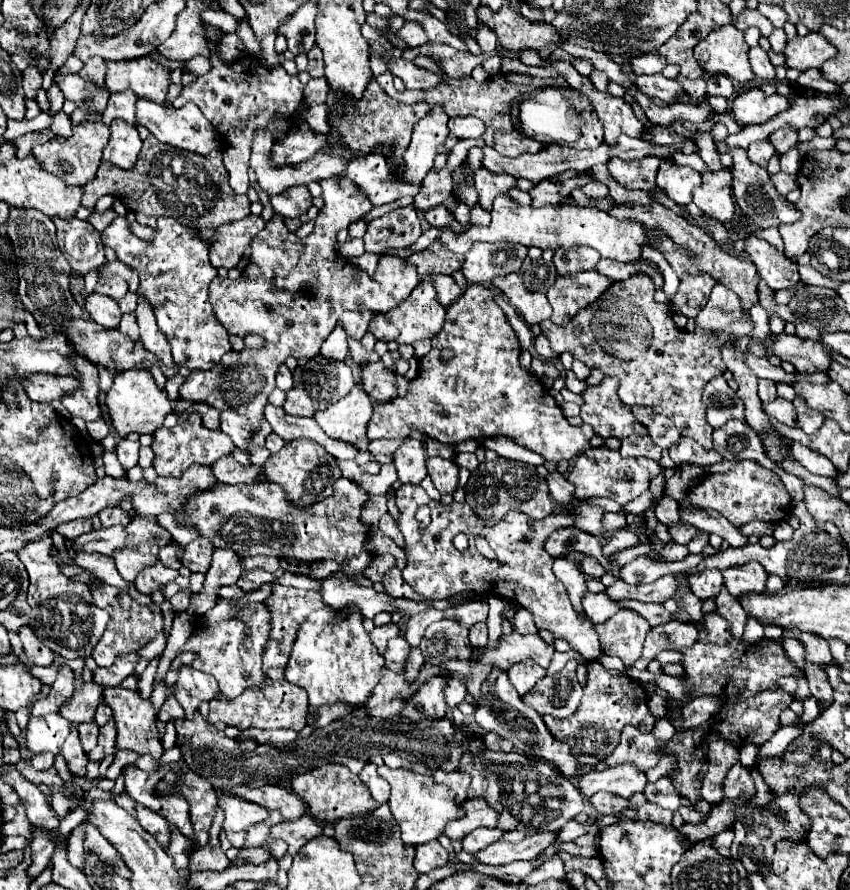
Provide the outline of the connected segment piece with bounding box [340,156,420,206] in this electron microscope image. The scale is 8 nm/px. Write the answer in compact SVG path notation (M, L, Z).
M366 156L366 158L352 160L348 164L348 170L340 176L350 178L354 184L366 190L374 206L394 202L402 196L416 196L420 192L420 184L396 180L390 174L390 168L382 156Z

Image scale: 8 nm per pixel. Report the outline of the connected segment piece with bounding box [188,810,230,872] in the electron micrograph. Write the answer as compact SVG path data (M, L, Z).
M216 810L216 816L214 816L214 824L210 828L210 840L208 844L204 844L202 848L194 850L192 858L190 858L190 864L188 868L192 872L202 872L202 870L224 870L230 860L226 858L224 850L220 848L220 840L218 840L218 834L220 834L220 824L222 824L222 810Z

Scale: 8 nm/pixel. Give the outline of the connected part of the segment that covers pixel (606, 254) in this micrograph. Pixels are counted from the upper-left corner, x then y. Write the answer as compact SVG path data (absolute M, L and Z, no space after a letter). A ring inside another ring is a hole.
M500 194L494 200L492 206L492 222L490 226L472 226L466 224L466 230L462 234L454 234L450 230L444 230L440 234L440 242L446 244L456 254L466 254L474 242L518 242L524 246L536 246L540 250L554 246L590 246L600 252L602 258L618 260L618 262L632 262L640 258L640 244L648 244L648 238L644 234L644 226L638 222L618 222L606 212L600 212L596 208L582 208L582 206L544 206L544 208L532 208L532 206L518 206L508 194Z

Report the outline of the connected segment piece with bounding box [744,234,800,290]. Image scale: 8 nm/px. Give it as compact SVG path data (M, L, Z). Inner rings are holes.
M752 234L746 236L744 242L746 242L744 252L752 258L752 262L758 268L758 274L766 280L766 284L772 290L794 288L798 284L800 280L798 266L792 260L788 260L784 254L780 254L772 244Z

